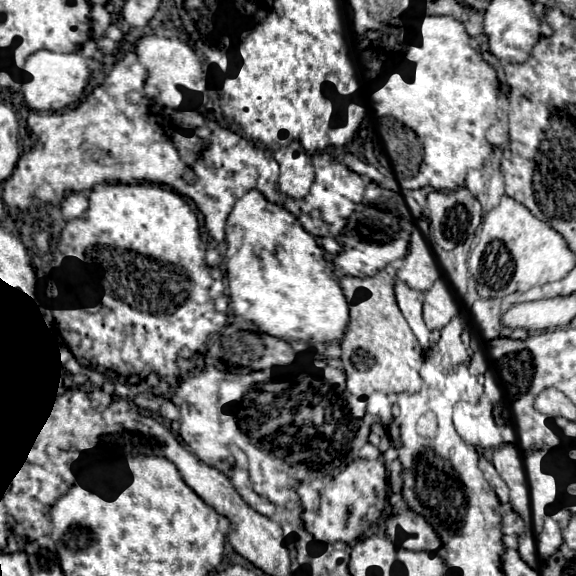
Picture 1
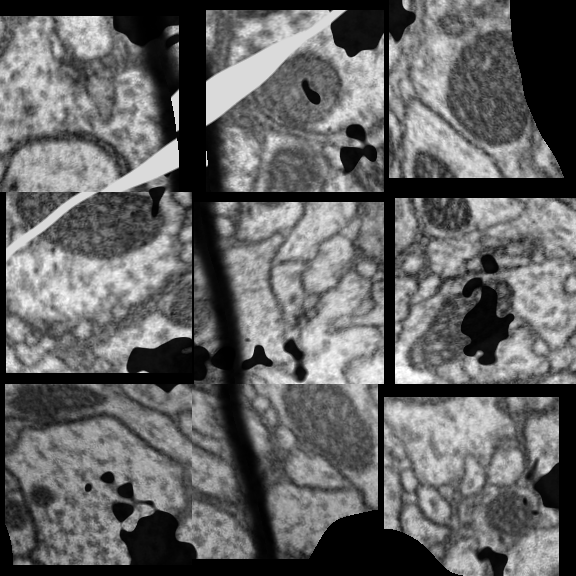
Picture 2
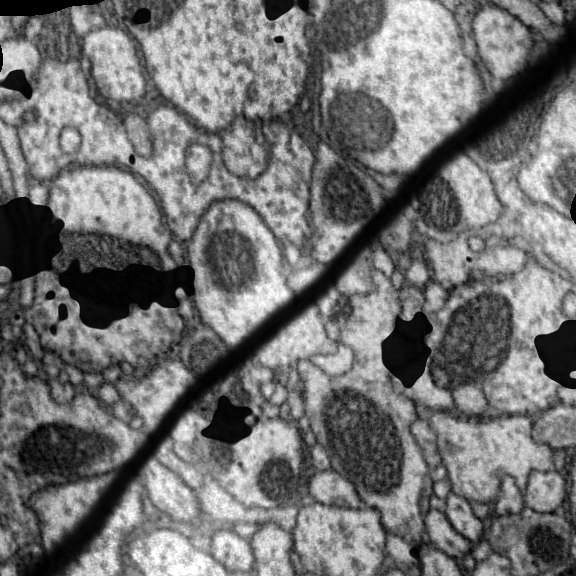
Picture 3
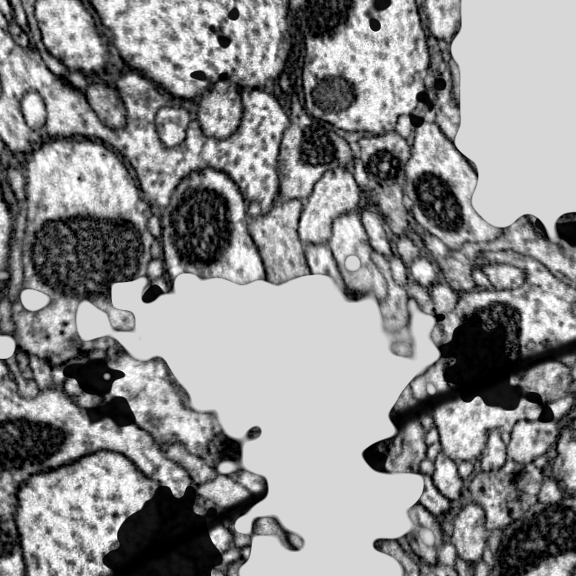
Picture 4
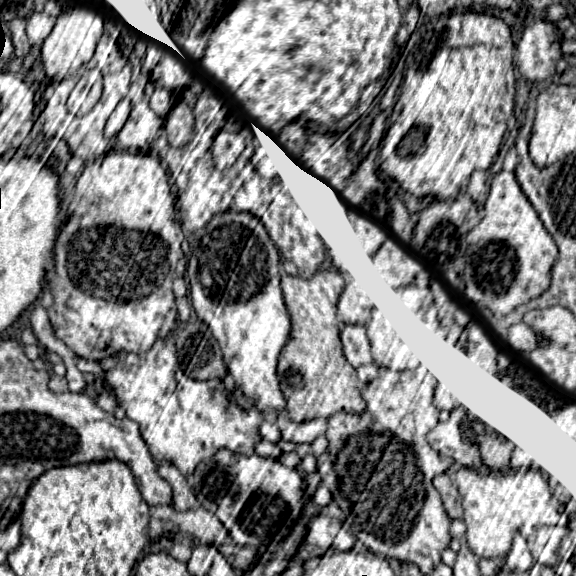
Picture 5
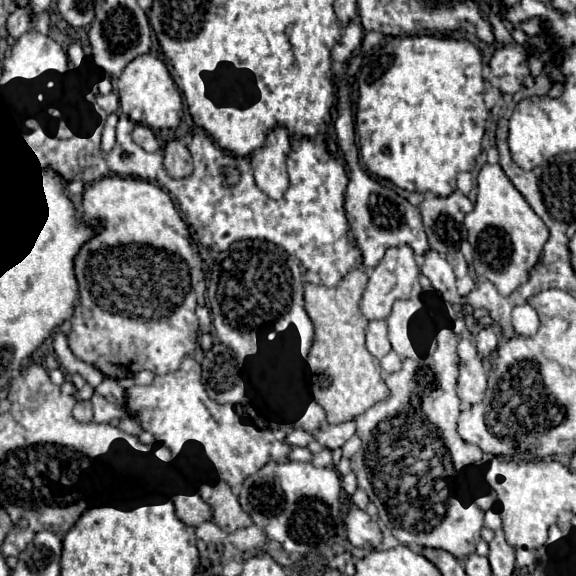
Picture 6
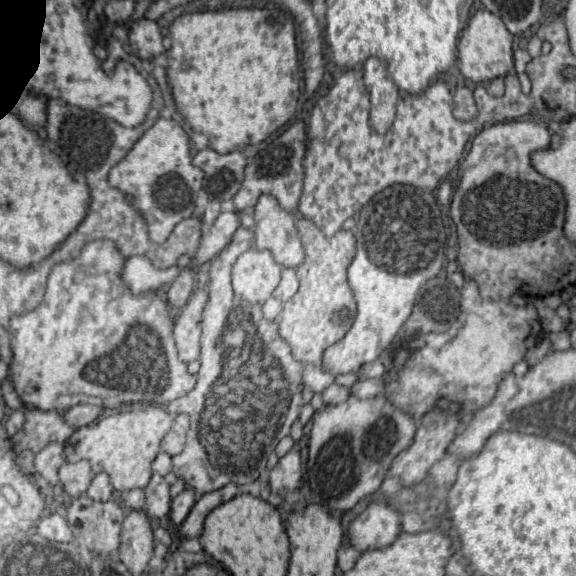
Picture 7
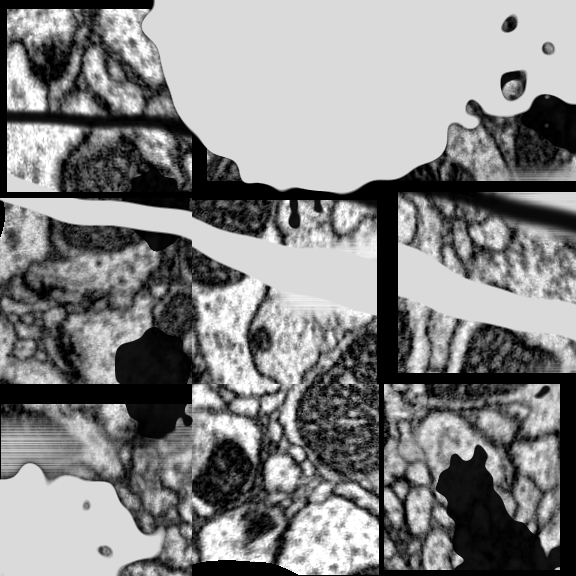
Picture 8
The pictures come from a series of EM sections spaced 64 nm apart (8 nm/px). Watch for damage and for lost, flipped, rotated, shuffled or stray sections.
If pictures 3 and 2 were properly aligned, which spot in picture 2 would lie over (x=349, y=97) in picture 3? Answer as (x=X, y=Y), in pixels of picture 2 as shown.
(x=287, y=72)

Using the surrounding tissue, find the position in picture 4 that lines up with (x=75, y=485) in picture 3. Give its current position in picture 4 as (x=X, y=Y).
(x=44, y=468)

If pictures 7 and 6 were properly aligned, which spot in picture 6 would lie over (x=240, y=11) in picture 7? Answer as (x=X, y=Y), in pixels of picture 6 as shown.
(x=412, y=49)

